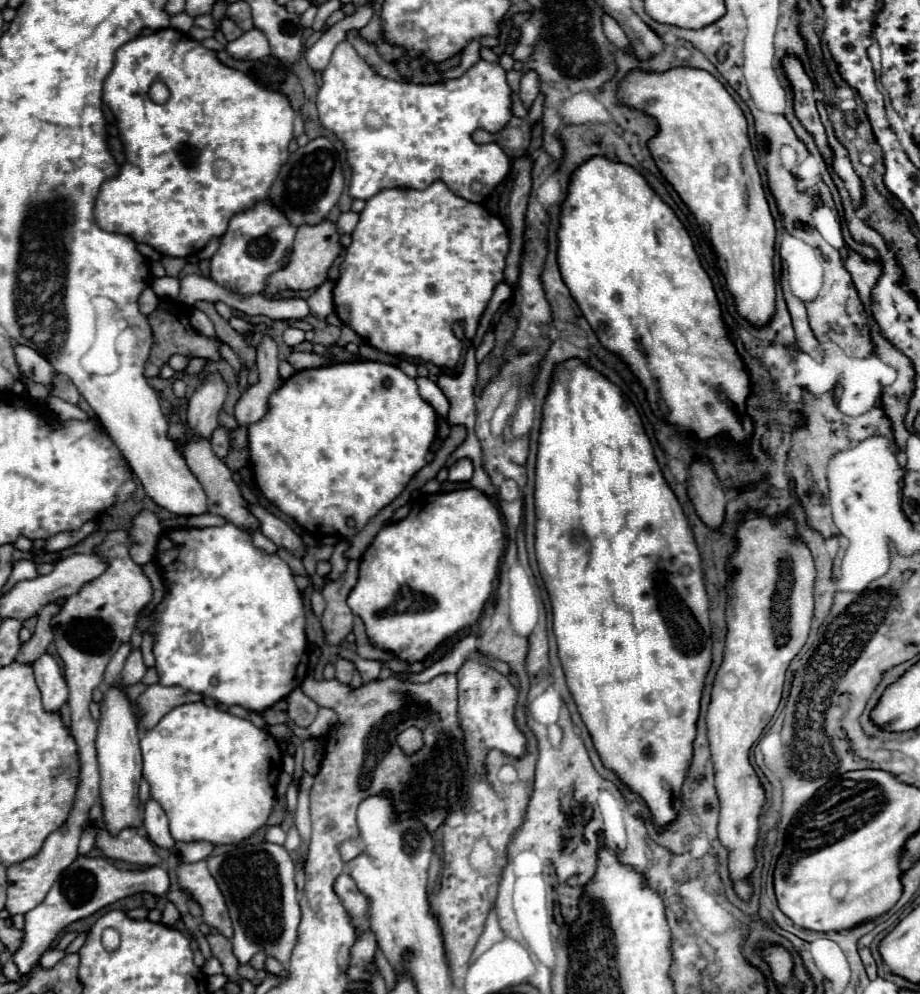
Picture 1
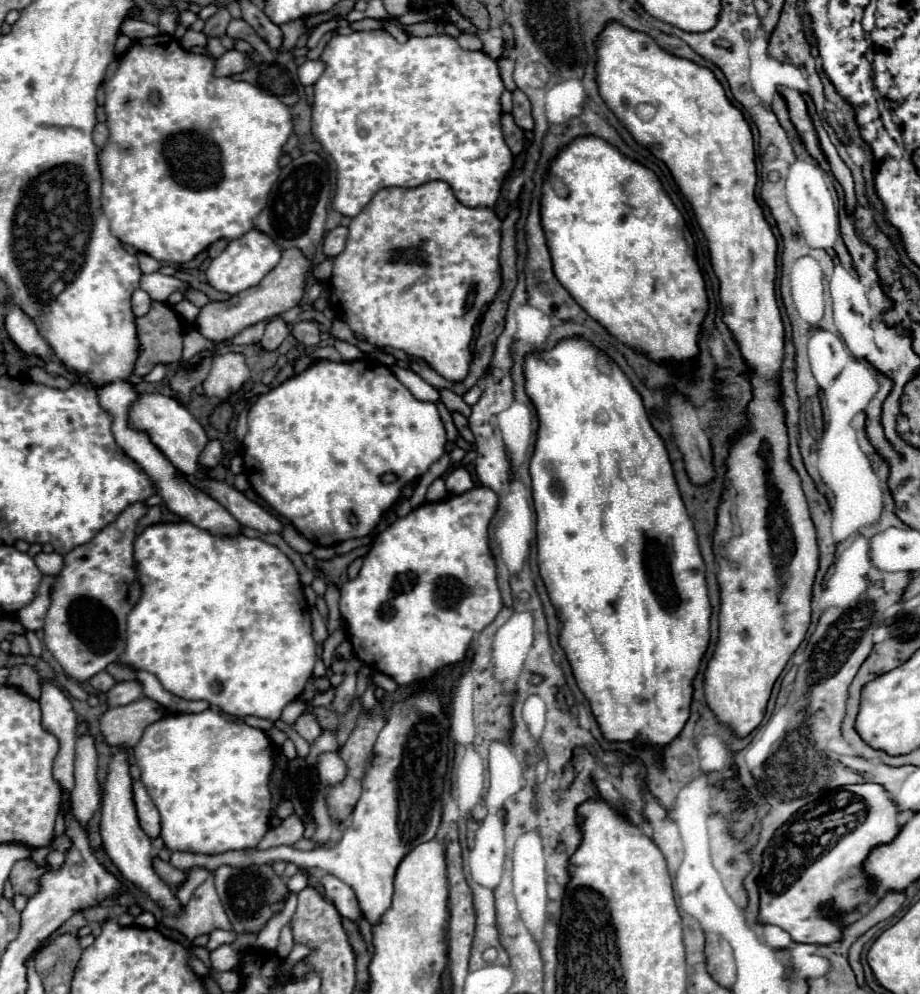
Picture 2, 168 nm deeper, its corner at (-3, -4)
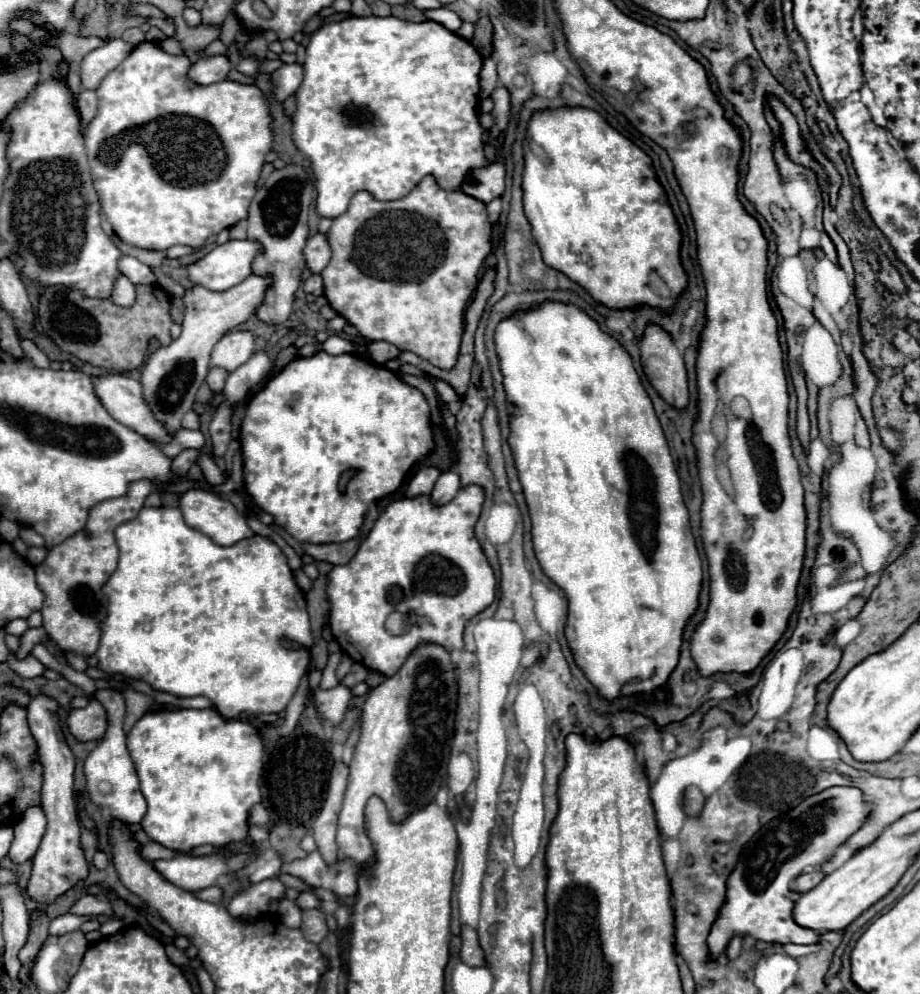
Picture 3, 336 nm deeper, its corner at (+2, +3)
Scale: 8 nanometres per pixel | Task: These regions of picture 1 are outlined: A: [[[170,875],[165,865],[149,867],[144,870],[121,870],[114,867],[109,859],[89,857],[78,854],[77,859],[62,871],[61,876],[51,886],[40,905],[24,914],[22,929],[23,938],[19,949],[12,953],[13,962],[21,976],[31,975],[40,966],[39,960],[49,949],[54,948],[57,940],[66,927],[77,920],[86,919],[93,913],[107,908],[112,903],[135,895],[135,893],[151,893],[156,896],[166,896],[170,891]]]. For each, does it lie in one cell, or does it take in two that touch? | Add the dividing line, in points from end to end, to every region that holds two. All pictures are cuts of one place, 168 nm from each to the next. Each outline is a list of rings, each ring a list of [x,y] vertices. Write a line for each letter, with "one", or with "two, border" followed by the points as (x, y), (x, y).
A: one

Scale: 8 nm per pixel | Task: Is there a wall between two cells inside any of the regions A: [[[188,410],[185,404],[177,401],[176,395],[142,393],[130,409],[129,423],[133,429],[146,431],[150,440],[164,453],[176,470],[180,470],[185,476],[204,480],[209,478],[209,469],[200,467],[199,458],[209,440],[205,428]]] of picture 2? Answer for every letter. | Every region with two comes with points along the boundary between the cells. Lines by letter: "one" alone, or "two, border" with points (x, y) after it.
A: one

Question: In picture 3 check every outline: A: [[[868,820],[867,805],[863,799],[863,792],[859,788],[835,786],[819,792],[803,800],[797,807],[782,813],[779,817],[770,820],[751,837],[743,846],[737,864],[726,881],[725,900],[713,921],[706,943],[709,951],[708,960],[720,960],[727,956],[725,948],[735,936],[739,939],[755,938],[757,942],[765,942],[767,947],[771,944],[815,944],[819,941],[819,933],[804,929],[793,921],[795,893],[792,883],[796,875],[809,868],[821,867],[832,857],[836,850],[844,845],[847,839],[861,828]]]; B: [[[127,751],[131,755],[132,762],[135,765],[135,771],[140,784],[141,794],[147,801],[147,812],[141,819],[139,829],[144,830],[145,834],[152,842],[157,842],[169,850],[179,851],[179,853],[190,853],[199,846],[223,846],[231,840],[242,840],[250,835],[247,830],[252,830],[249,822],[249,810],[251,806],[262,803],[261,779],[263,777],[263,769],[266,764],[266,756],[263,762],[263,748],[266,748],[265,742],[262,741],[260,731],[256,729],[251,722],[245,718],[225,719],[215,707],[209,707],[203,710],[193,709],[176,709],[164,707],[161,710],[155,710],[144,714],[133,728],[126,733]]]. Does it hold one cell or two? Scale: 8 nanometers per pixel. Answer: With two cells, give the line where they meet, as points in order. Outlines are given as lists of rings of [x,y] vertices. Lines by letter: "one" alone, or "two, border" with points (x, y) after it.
A: one
B: one

